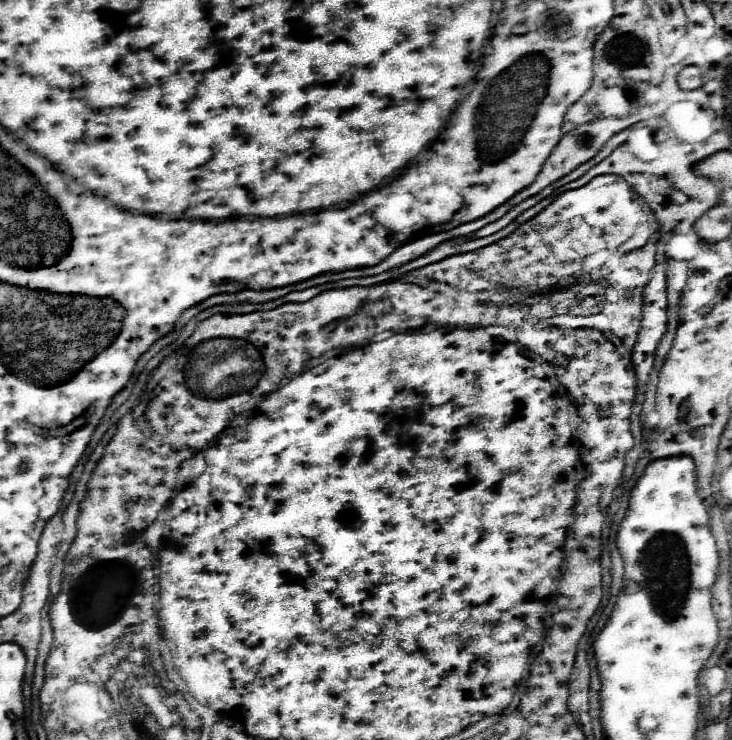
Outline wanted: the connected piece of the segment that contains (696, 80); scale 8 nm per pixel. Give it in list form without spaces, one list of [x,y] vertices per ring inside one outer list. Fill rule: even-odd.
[[[690,65],[690,67],[684,67],[678,75],[678,85],[682,89],[698,89],[702,85],[702,75],[700,75],[700,69]]]

